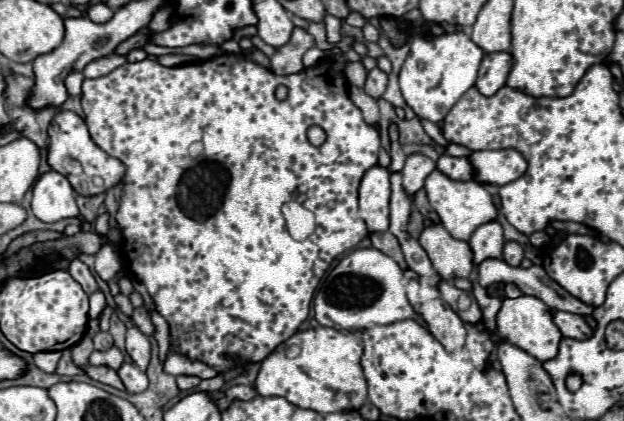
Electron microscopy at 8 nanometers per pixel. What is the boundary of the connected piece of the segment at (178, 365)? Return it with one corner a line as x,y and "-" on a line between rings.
168,352
168,358
164,362
164,370
172,376
184,374
184,376
198,376
202,380
218,376
218,372
214,368
210,368
208,364
202,364
198,360
190,360
190,358
186,358
182,354
174,354
174,352

